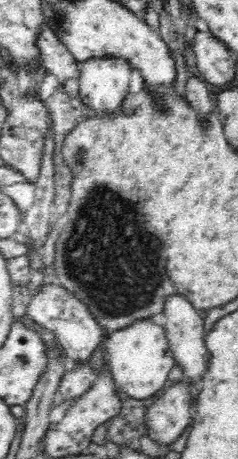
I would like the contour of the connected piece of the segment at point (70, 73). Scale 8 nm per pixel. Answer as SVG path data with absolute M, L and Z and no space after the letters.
M51 30L42 31L36 37L35 44L41 64L53 72L60 82L63 83L66 78L79 76L78 64Z

